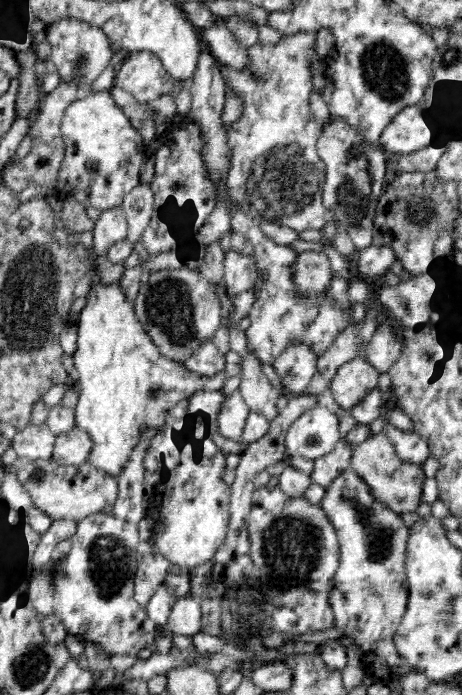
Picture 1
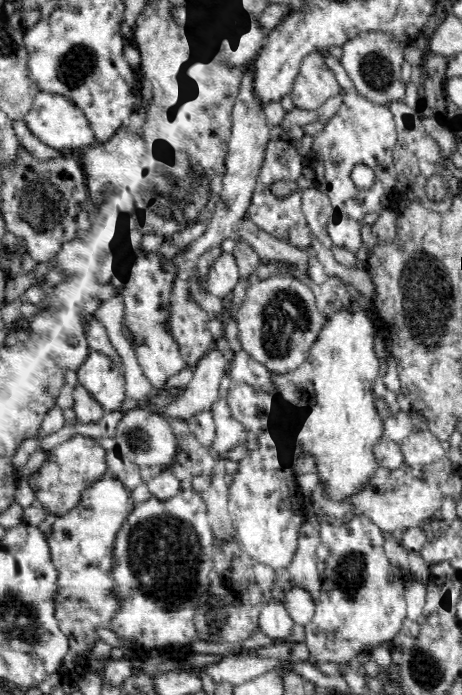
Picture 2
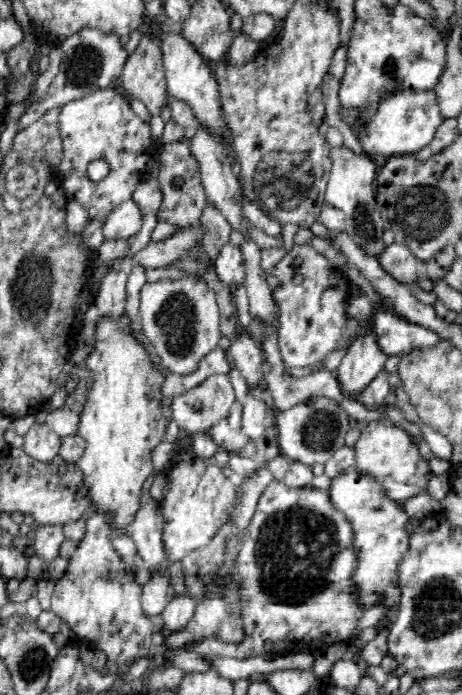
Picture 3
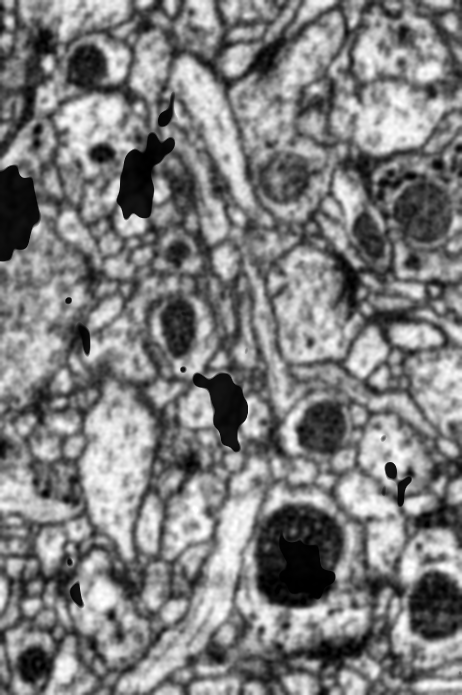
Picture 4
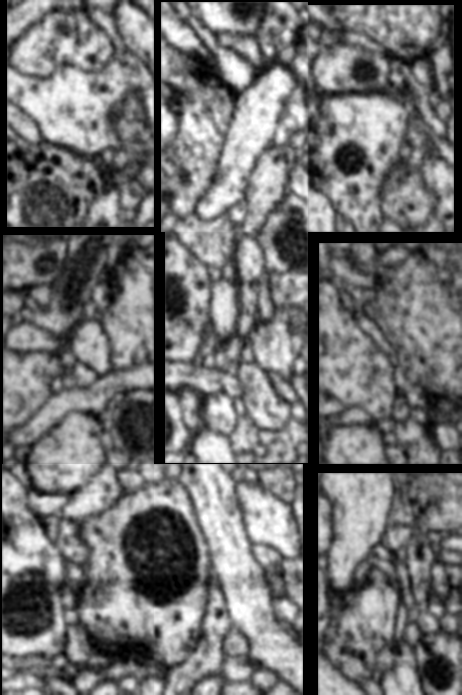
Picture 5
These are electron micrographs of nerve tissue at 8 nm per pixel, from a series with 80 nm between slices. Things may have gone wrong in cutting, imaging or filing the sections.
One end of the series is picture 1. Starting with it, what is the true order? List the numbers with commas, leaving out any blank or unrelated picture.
1, 2, 3, 4, 5

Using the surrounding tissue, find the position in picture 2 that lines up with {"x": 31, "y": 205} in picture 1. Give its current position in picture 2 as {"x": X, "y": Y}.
{"x": 427, "y": 211}

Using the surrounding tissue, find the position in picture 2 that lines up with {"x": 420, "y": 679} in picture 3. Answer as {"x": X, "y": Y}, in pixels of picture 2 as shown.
{"x": 38, "y": 685}

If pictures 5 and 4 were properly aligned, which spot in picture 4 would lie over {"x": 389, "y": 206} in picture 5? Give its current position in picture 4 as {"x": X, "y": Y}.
{"x": 64, "y": 201}

